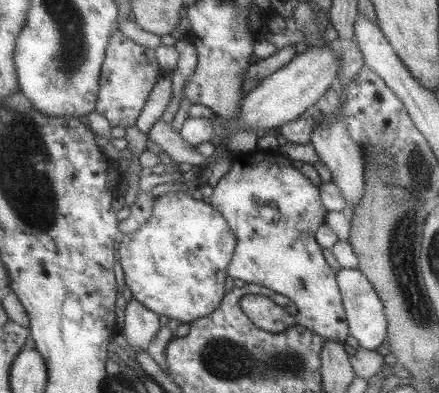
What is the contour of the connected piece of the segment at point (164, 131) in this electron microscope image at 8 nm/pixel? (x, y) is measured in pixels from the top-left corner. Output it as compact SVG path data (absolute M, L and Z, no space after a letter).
M158 119L147 135L156 145L158 151L167 152L172 160L179 162L185 168L194 164L204 165L208 163L208 159L200 155L192 145L182 140L180 133L172 129L170 123L164 119Z

